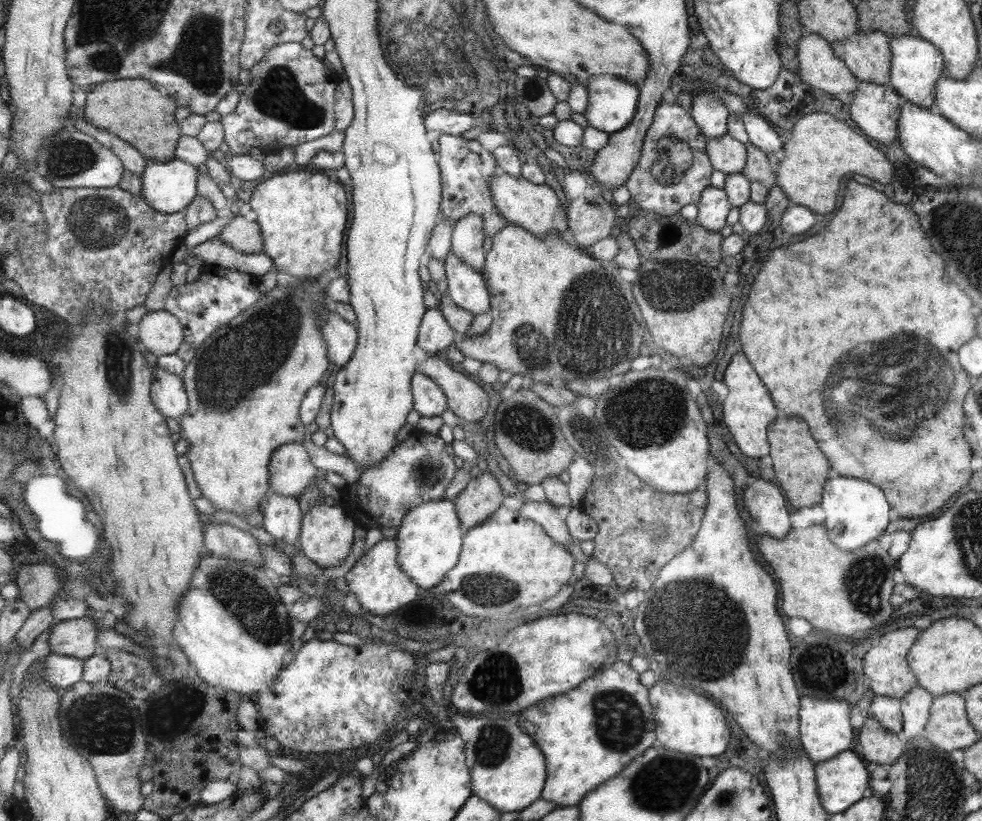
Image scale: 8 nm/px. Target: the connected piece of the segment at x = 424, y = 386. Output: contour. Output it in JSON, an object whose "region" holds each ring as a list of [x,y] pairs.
{"region":[[[419,372],[413,375],[412,393],[413,410],[420,417],[439,416],[448,408],[443,391],[430,378]]]}

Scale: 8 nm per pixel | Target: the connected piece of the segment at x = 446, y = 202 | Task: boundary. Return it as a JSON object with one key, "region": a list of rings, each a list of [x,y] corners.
{"region":[[[436,134],[435,137],[438,139],[439,144],[438,161],[440,162],[441,182],[443,183],[441,210],[444,213],[442,214],[442,219],[447,219],[453,226],[453,224],[468,214],[481,215],[481,218],[484,219],[484,234],[492,238],[495,233],[499,233],[509,223],[496,209],[496,205],[491,198],[491,189],[488,186],[488,178],[497,172],[495,157],[489,151],[483,149],[476,140],[466,140],[461,135],[448,134]]]}

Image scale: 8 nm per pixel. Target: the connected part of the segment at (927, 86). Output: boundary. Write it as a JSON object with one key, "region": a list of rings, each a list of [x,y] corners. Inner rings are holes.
{"region":[[[911,35],[892,37],[888,45],[891,47],[892,58],[887,84],[909,103],[933,109],[936,82],[944,70],[944,57],[940,50],[932,43],[925,42],[925,39]]]}

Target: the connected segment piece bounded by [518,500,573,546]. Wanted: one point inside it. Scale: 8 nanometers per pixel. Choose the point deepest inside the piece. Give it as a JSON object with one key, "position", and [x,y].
{"position":[543,513]}

